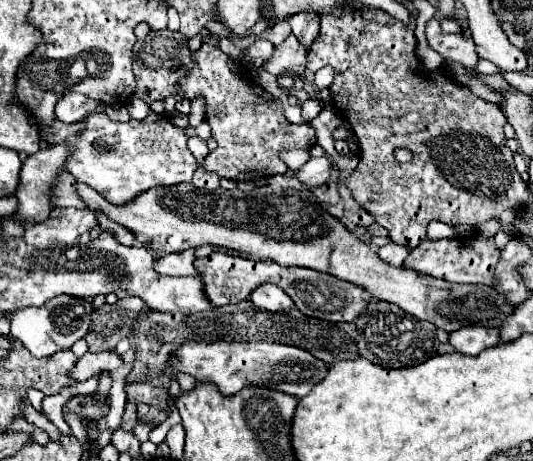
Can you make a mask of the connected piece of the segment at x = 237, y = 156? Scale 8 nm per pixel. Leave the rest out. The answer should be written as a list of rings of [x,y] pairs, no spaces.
[[[219,35],[203,37],[201,49],[193,55],[193,69],[177,85],[177,95],[183,99],[193,101],[201,97],[205,101],[205,121],[217,141],[217,149],[205,157],[203,169],[233,181],[251,181],[257,177],[287,173],[287,165],[279,157],[281,151],[309,151],[317,143],[315,129],[307,123],[289,123],[283,117],[281,101],[261,85],[251,83],[247,75],[233,73],[227,59],[229,57],[219,47]]]

